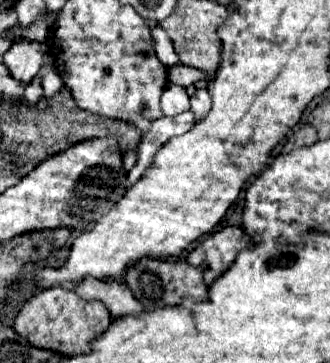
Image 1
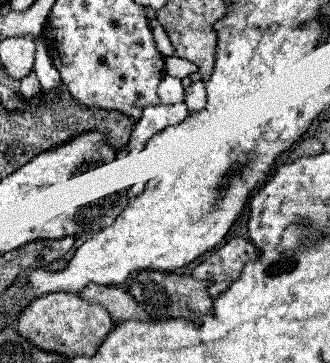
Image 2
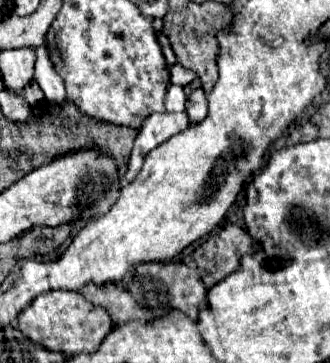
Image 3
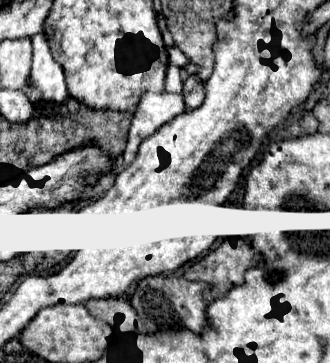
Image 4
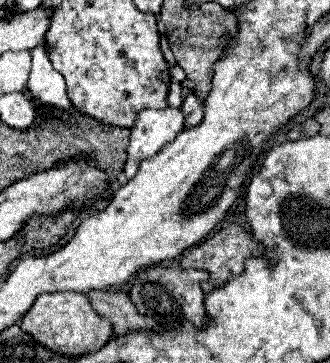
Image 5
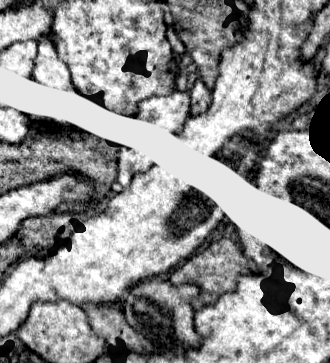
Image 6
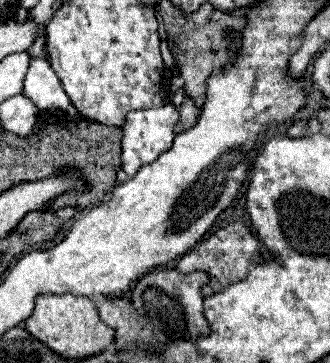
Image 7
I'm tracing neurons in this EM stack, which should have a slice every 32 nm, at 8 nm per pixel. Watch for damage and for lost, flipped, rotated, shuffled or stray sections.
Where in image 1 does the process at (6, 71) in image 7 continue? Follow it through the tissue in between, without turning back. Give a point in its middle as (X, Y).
(25, 60)

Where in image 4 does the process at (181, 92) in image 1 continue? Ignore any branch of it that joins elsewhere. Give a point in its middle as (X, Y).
(174, 82)

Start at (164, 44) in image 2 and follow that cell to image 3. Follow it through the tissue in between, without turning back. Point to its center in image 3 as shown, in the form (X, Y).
(169, 56)

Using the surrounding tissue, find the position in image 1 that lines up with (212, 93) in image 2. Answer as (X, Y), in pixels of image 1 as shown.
(216, 101)

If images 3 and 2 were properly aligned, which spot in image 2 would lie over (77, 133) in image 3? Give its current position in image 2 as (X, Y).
(73, 124)

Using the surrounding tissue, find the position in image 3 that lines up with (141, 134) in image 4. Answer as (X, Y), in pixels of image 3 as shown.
(143, 151)

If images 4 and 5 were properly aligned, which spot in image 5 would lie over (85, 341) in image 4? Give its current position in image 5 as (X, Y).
(84, 331)

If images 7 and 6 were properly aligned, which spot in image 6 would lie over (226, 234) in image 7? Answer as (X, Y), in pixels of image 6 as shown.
(217, 249)

